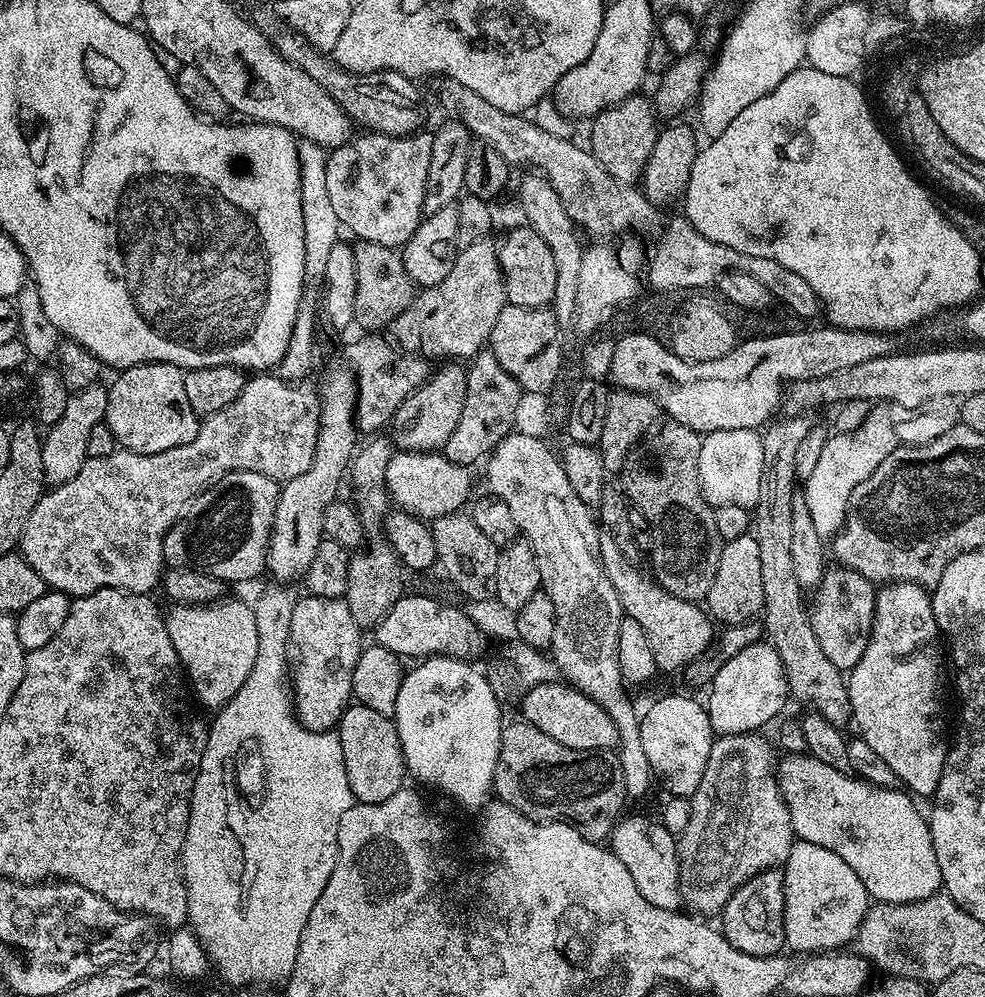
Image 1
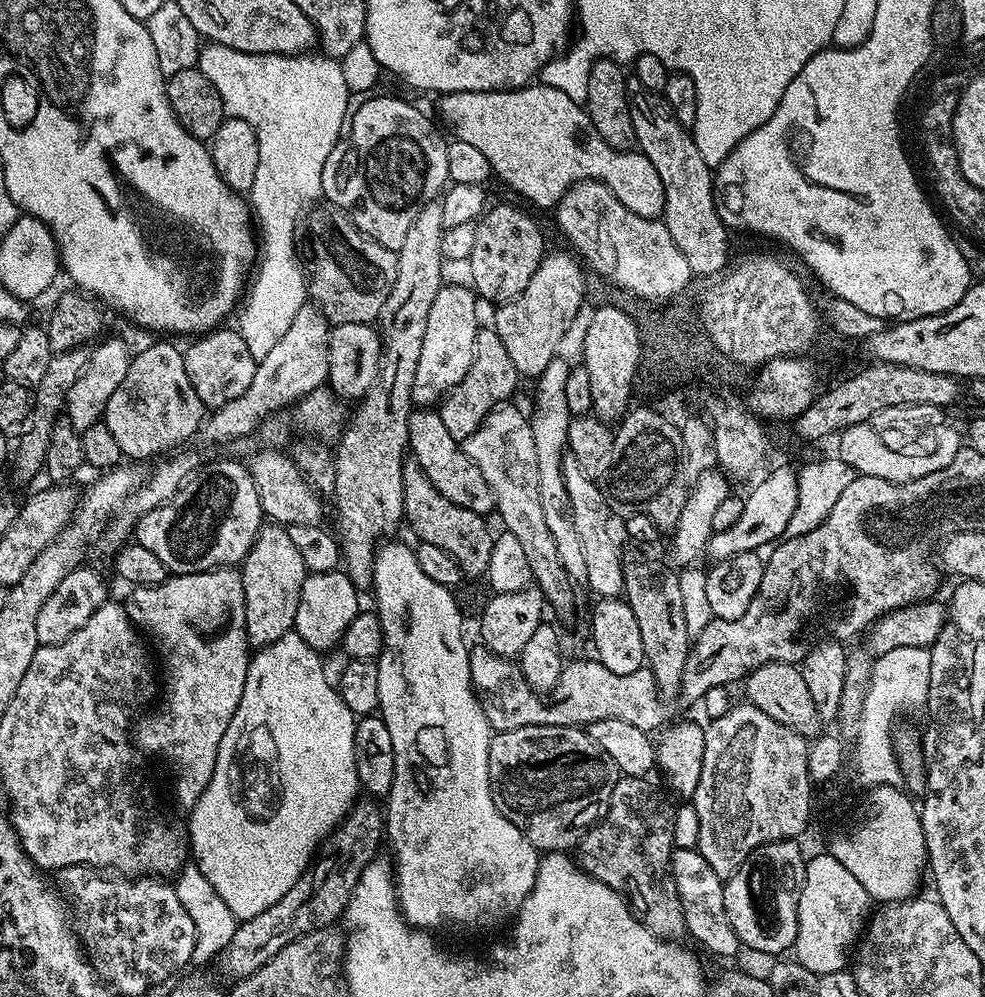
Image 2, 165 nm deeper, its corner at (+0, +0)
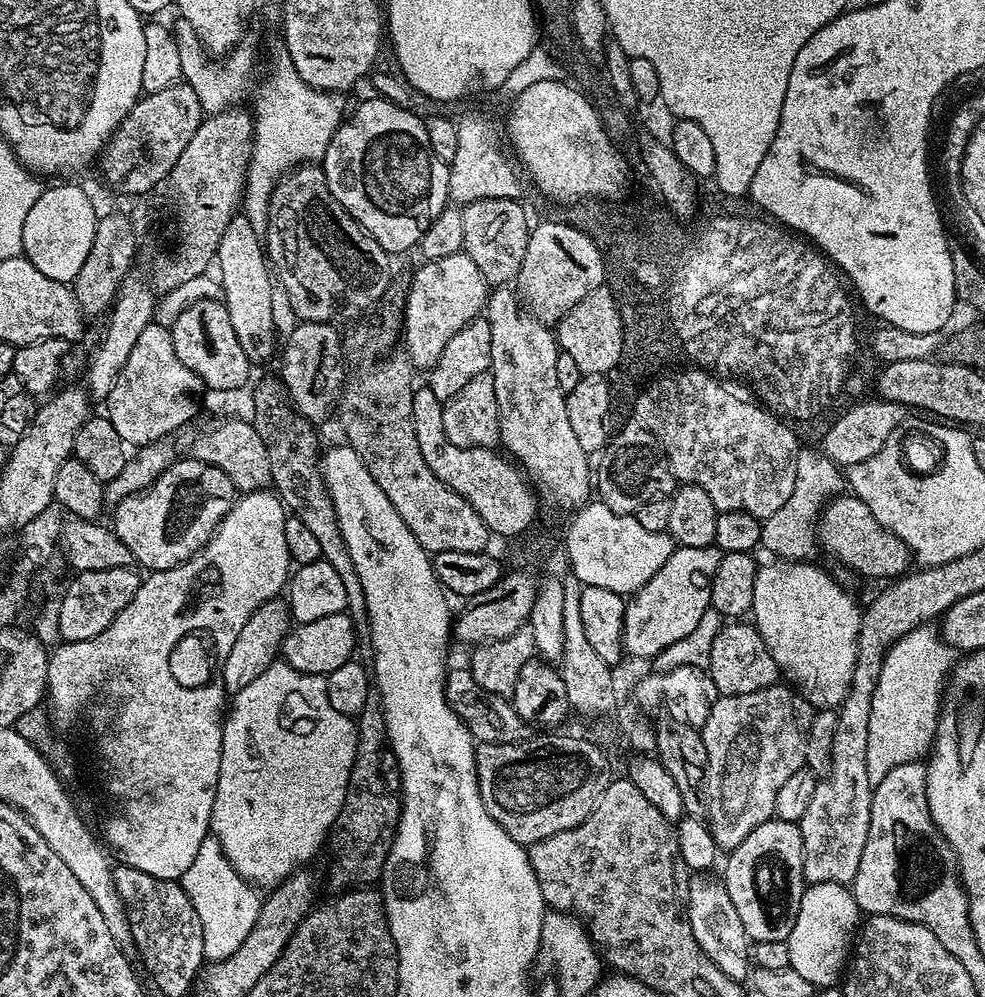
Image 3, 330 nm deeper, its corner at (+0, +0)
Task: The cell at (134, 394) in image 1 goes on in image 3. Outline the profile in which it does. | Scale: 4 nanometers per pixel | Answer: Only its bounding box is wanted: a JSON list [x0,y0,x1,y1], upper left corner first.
[106,322,202,445]

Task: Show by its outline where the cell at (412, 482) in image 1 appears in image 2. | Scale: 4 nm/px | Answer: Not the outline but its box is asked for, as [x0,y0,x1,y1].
[408,406,496,517]

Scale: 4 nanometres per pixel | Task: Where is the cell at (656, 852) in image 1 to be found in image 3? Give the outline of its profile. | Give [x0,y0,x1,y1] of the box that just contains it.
[688,871,750,981]

